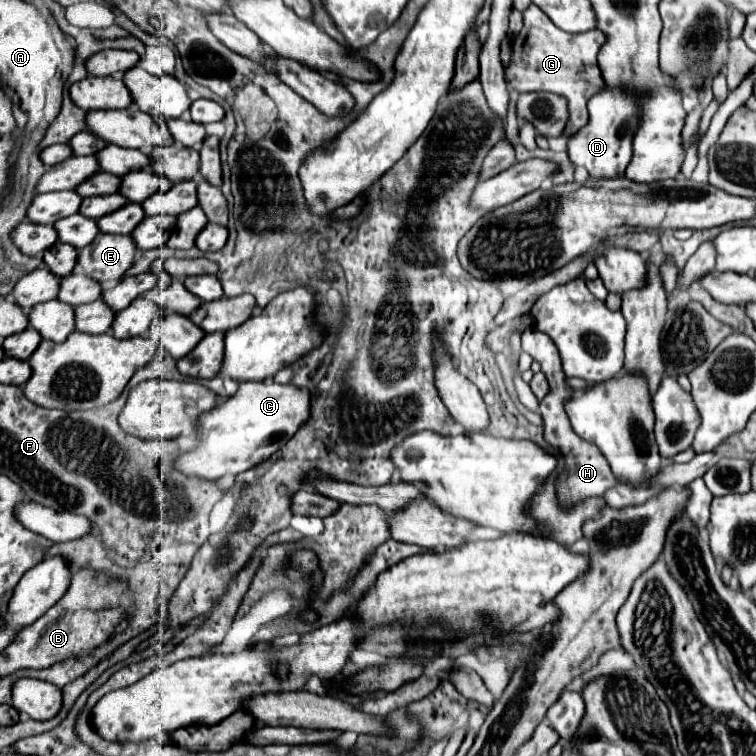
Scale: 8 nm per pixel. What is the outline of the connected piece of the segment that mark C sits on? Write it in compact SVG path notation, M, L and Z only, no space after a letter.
M246 381L240 383L234 397L222 401L212 411L200 415L200 445L182 453L174 467L186 475L198 475L206 479L220 479L224 475L238 475L242 471L252 469L260 461L266 461L272 453L276 453L310 417L310 391L296 385L280 385L274 381Z

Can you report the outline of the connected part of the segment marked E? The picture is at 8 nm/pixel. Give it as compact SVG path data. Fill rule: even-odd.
M100 233L92 245L86 245L78 251L78 265L92 279L120 281L124 273L134 265L136 243L130 235L106 235Z

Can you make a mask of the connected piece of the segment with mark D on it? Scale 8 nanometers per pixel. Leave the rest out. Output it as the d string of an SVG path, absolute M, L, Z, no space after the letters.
M602 87L602 93L594 95L588 101L588 123L568 137L568 155L576 167L586 167L592 177L620 177L624 175L626 165L632 157L632 137L638 129L638 105L626 89L608 89Z

